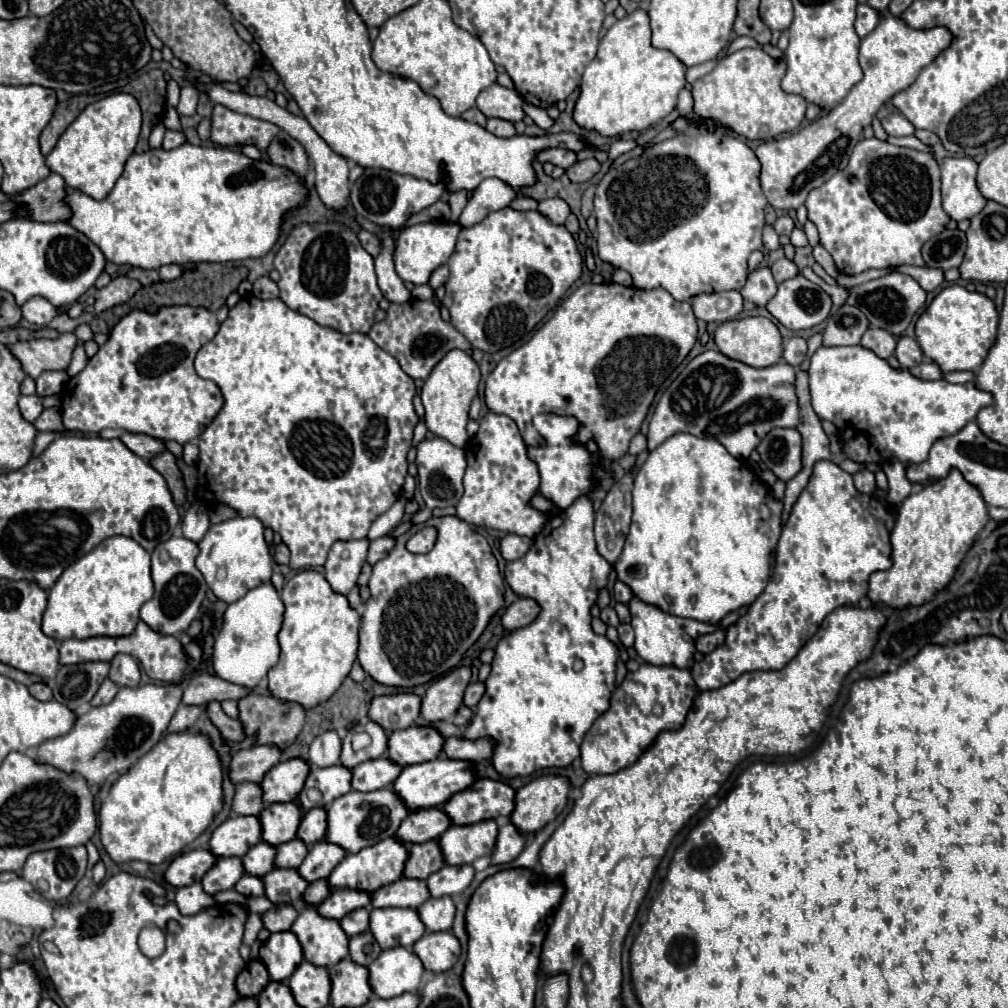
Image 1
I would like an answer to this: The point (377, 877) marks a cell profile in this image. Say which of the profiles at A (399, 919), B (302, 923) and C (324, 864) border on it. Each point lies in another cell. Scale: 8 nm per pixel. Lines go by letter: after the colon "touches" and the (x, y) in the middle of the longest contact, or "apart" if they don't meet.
A: apart
B: apart
C: touches (337, 865)

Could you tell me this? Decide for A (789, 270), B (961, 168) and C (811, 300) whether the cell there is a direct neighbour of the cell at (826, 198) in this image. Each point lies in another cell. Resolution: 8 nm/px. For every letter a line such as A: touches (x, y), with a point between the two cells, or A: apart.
A: apart
B: touches (941, 194)
C: apart

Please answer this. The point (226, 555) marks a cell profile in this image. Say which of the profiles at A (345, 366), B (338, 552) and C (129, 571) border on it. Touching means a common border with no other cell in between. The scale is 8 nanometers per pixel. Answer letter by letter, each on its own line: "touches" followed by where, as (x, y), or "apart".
A: touches (254, 517)
B: apart
C: apart

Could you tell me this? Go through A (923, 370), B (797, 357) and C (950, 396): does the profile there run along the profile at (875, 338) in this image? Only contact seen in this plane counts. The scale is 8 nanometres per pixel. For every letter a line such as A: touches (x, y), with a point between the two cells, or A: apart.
A: apart
B: apart
C: touches (872, 351)

